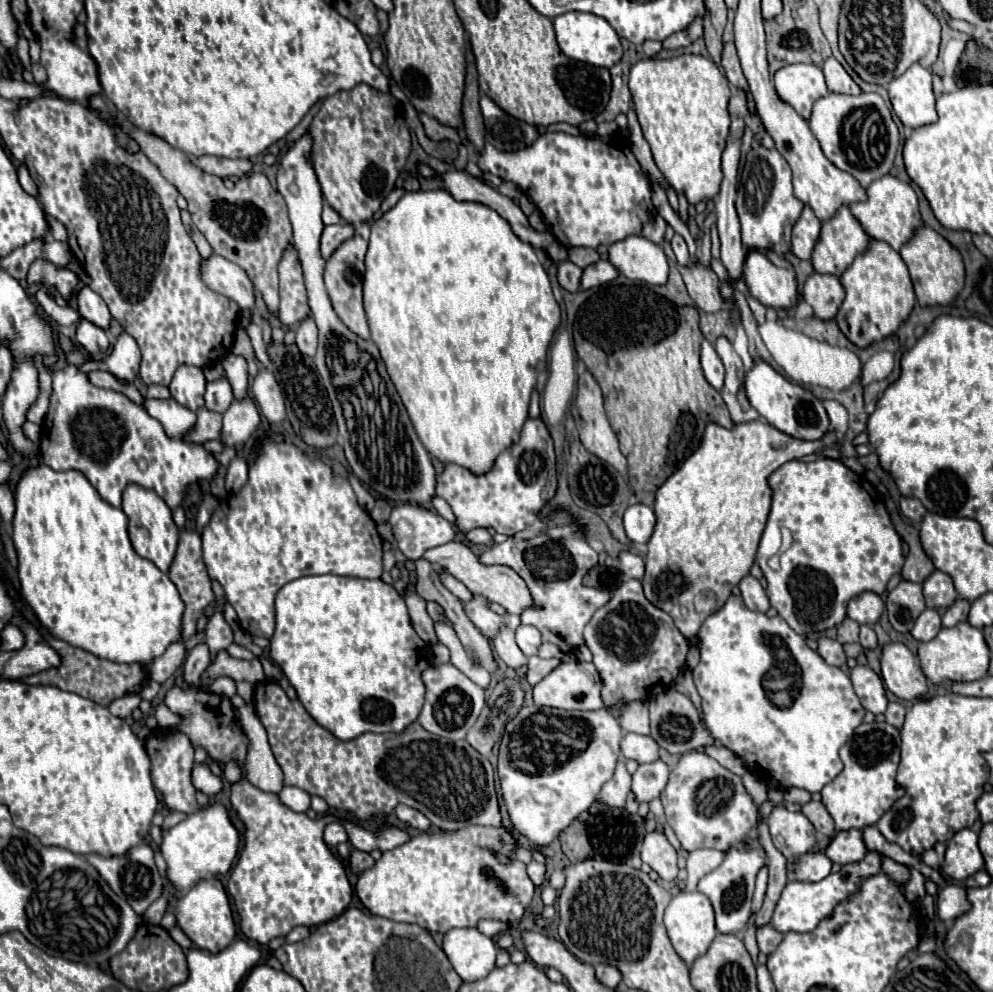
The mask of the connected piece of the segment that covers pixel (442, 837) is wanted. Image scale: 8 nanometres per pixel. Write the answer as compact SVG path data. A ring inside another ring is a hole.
M490 826L420 834L410 842L384 852L372 870L362 872L356 882L356 894L372 914L394 922L418 924L428 932L444 934L452 928L476 926L482 918L518 922L532 902L534 884L528 878L524 864L512 860L510 866L502 866L494 858L494 852L504 852L512 858L514 846L510 834ZM484 866L490 866L496 878L506 882L508 892L500 888L498 880L486 880L482 874Z

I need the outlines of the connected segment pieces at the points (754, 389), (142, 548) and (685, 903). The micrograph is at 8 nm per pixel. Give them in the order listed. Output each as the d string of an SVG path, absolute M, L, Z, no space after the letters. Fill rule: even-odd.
M756 360L752 370L746 372L744 378L746 384L746 394L750 404L758 410L758 414L784 434L800 440L810 440L810 438L824 438L830 432L830 418L822 406L822 402L810 392L804 390L800 384L790 382L782 374L778 374L770 364L764 360Z
M130 484L124 492L122 510L130 522L128 534L130 534L134 550L142 558L148 558L150 562L154 562L162 572L168 572L168 568L174 560L176 544L178 544L178 528L172 520L172 510L168 508L168 504L156 492L150 492L148 488L142 488L138 484Z
M680 892L678 896L674 896L664 912L664 924L666 924L666 930L668 930L668 938L676 950L676 954L688 964L688 968L692 966L692 962L706 954L706 950L710 948L714 936L718 934L716 932L716 926L714 926L714 910L712 910L712 904L710 900L700 894L700 892Z

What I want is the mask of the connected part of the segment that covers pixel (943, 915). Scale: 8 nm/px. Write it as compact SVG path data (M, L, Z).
M948 884L940 890L938 894L938 904L936 904L938 916L944 922L956 920L960 914L970 910L970 902L966 900L966 890L960 884Z

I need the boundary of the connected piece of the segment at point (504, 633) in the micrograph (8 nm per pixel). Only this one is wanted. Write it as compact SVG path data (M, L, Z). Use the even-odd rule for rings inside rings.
M510 628L498 630L498 636L494 636L494 640L492 640L492 648L510 668L520 668L528 662L528 658L522 654L522 650L518 648L518 644L514 640L514 630L510 630Z

